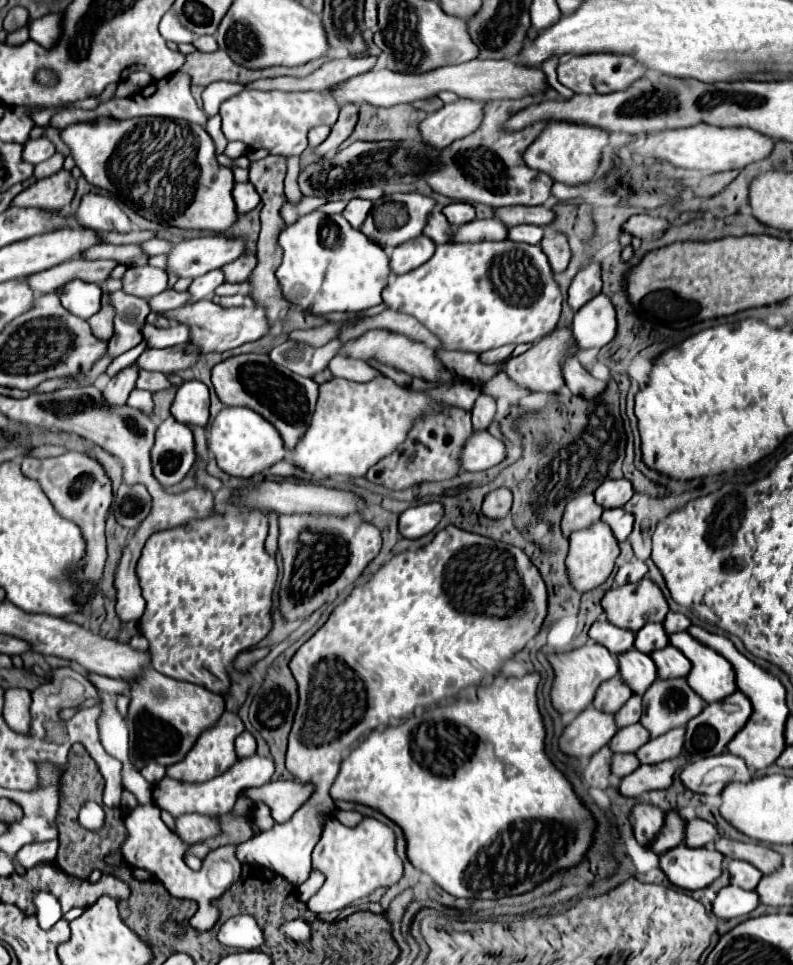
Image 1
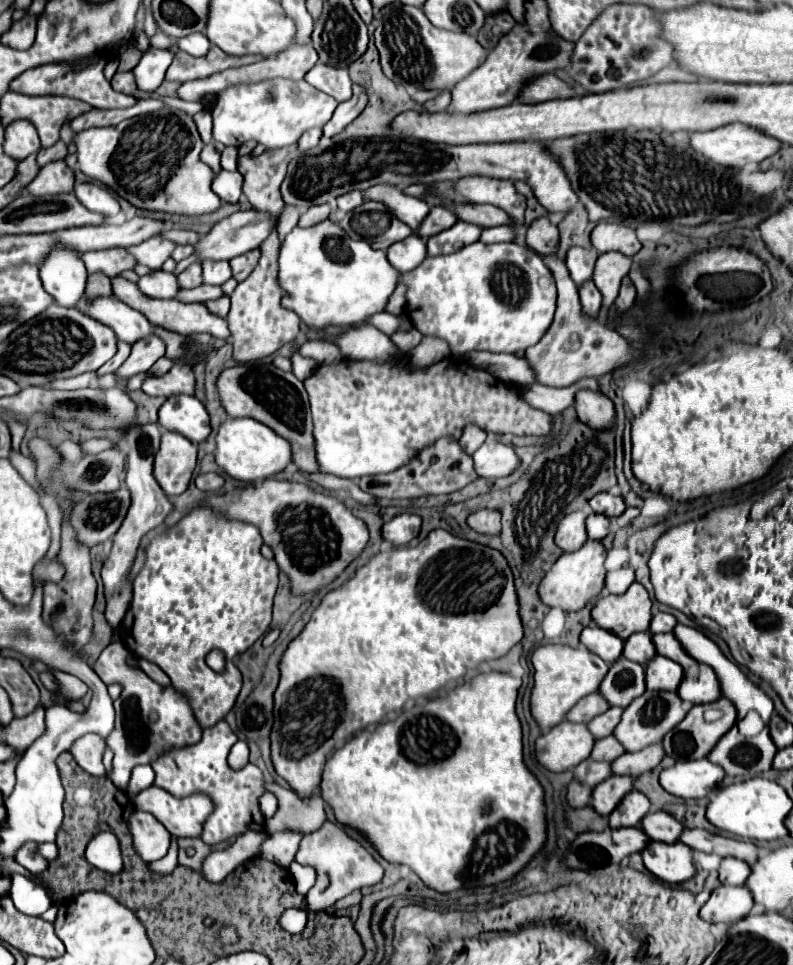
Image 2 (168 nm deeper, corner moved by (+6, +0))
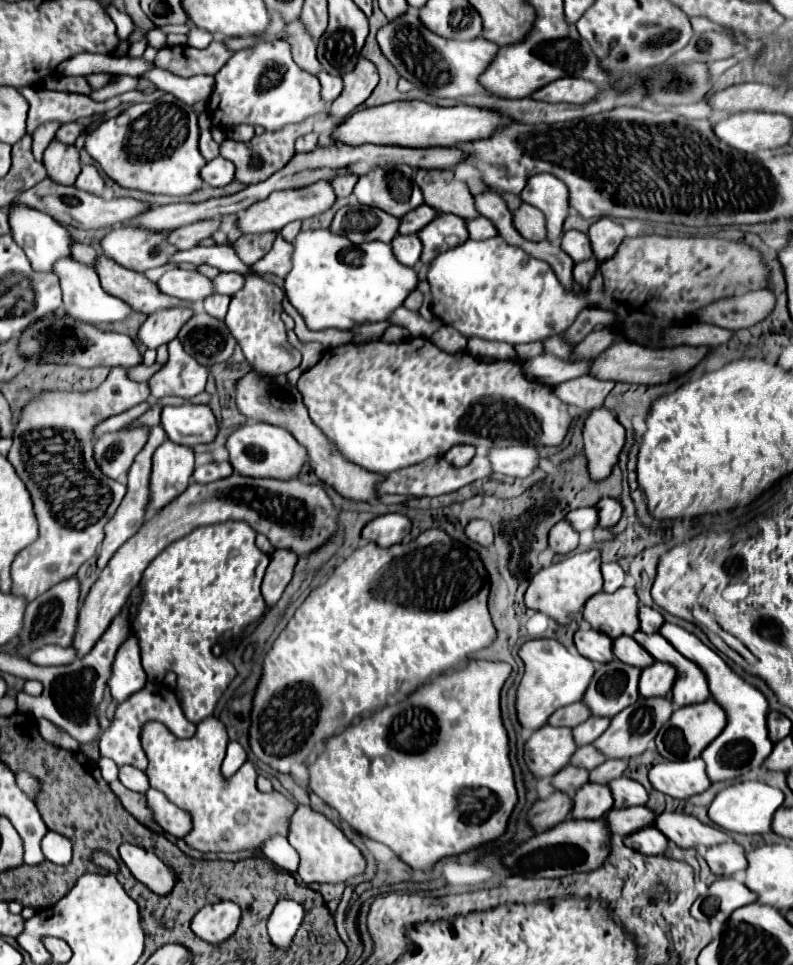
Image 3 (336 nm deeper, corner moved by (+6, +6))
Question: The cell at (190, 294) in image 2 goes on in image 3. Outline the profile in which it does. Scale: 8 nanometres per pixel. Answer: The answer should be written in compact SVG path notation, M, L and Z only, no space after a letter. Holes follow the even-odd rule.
M222 272L214 278L214 288L218 294L236 294L244 286L244 276L236 272Z

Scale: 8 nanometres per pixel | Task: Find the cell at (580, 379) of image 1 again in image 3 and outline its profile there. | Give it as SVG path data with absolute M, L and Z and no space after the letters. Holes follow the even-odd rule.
M592 410L584 424L584 454L594 482L600 482L600 478L608 478L612 474L624 442L626 432L622 424L608 410Z

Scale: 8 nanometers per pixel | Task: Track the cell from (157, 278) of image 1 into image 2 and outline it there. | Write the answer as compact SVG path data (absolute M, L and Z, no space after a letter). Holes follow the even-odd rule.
M156 270L146 276L140 276L138 288L140 288L140 292L144 292L150 298L174 298L176 292L180 290L176 276L164 272L164 270Z

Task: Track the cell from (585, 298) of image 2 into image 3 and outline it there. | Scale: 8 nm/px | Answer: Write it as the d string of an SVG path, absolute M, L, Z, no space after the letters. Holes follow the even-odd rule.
M590 258L588 262L576 262L574 264L574 282L580 286L580 288L586 288L590 278L594 276L598 268L598 260L596 258Z

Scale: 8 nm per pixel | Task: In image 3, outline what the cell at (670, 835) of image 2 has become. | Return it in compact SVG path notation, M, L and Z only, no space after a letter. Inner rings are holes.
M634 806L628 810L608 810L608 816L604 816L606 826L612 830L612 836L628 836L644 826L654 824L656 814L650 812L646 806Z

